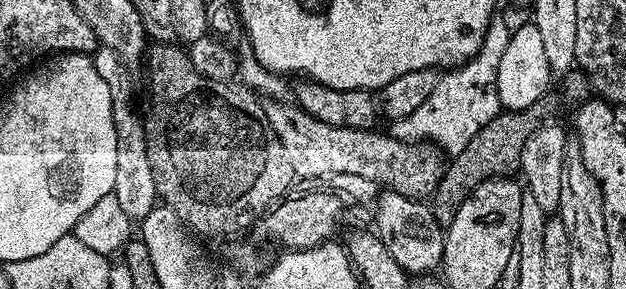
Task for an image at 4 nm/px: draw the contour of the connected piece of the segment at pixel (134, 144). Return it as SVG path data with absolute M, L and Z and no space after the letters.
M100 48L95 51L94 61L96 71L110 88L110 100L114 112L114 132L118 132L118 176L114 176L114 192L118 196L118 204L126 216L133 220L143 220L158 204L156 193L156 169L146 148L143 124L137 113L137 107L132 102L132 90L128 87L128 74L125 63L114 51Z

